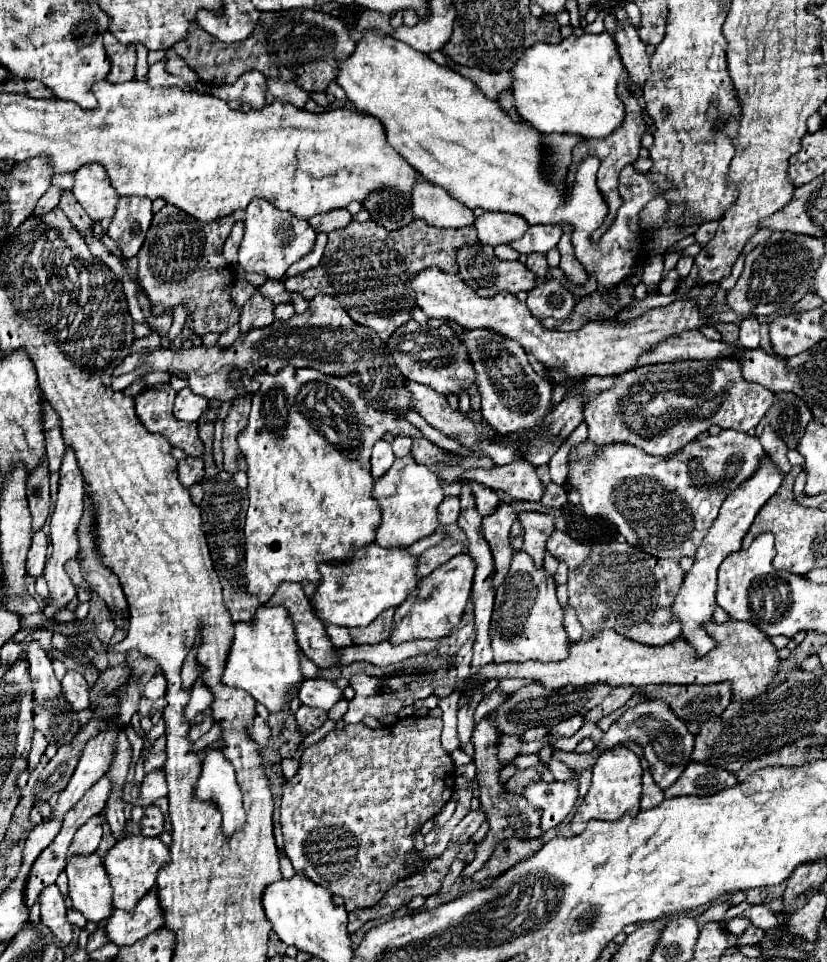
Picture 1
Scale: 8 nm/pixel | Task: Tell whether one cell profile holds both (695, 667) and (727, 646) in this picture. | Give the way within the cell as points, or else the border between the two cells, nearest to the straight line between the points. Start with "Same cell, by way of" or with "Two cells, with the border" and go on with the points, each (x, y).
Same cell, by way of (714, 666)

